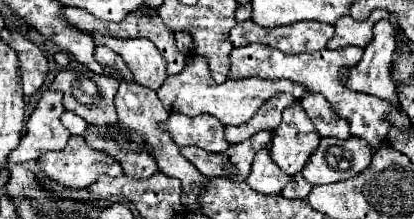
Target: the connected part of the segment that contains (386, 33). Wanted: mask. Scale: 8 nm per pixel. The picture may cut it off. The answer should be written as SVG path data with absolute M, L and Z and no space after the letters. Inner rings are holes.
M382 19L374 25L374 37L364 49L364 57L358 65L350 67L350 75L346 79L348 89L378 95L394 105L398 103L396 85L390 79L390 65L396 49L394 33L396 29L390 19Z

